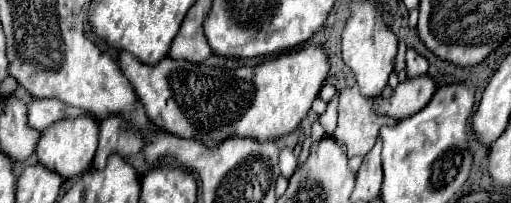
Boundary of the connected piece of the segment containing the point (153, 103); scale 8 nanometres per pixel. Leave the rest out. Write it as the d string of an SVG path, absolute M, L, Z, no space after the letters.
M307 48L283 54L275 60L267 60L255 68L241 66L235 70L217 68L217 66L203 66L193 64L187 60L175 60L175 58L163 58L155 66L147 66L139 62L133 54L121 52L119 56L121 70L129 78L129 82L135 86L137 96L141 98L141 104L145 106L147 116L151 122L167 132L179 134L181 138L195 138L207 146L219 144L227 138L239 136L239 138L253 138L253 140L271 140L271 138L283 138L297 130L299 122L307 116L313 100L317 98L327 72L329 72L329 60L327 52L323 48Z

